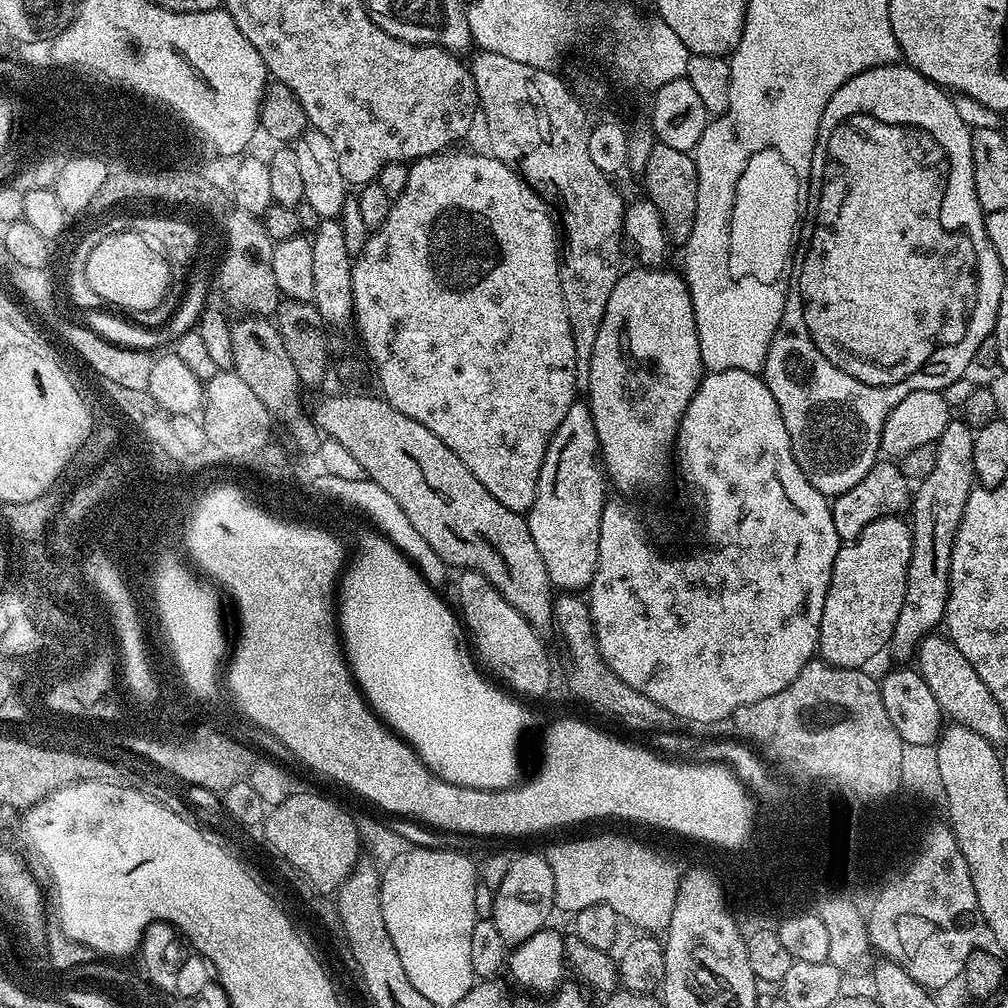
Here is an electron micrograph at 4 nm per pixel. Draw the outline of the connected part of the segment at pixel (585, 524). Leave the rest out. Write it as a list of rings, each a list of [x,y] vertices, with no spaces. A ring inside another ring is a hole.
[[[574,402],[550,438],[534,502],[526,513],[530,538],[534,538],[534,546],[538,546],[542,562],[546,562],[546,574],[553,589],[576,594],[591,585],[598,566],[598,534],[606,503],[604,484],[606,469],[600,459],[591,407]]]

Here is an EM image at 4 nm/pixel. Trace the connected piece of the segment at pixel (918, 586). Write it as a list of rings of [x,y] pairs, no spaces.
[[[949,419],[936,441],[937,461],[934,470],[919,481],[910,500],[912,525],[912,557],[906,578],[906,598],[902,598],[902,610],[898,622],[894,622],[894,634],[890,653],[896,662],[908,662],[916,655],[917,647],[927,636],[933,635],[943,625],[948,601],[950,578],[950,554],[962,514],[966,510],[966,498],[970,498],[976,484],[974,474],[975,431],[963,419]]]

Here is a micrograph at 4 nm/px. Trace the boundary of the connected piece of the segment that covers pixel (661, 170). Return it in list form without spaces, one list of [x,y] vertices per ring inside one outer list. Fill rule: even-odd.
[[[656,142],[646,158],[642,173],[647,199],[658,206],[660,217],[664,220],[664,231],[673,245],[683,246],[688,243],[690,230],[694,230],[694,218],[698,214],[698,170],[691,152],[673,150],[671,146]]]

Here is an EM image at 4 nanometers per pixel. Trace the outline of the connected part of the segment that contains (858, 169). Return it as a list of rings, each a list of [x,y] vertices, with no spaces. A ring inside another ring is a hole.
[[[903,62],[887,64],[881,68],[871,68],[865,72],[859,72],[854,78],[850,78],[845,82],[834,94],[834,98],[830,98],[830,102],[826,102],[826,110],[822,114],[822,122],[818,126],[818,138],[814,146],[812,167],[807,169],[806,172],[806,211],[803,213],[802,223],[798,228],[798,243],[795,245],[792,258],[792,277],[788,279],[788,297],[784,303],[784,313],[780,319],[780,325],[770,342],[770,350],[766,354],[762,375],[766,386],[770,390],[770,394],[774,394],[774,402],[778,402],[778,410],[782,410],[782,422],[786,422],[786,430],[792,439],[794,458],[798,462],[802,474],[806,474],[806,478],[810,478],[810,486],[814,486],[814,490],[818,490],[823,496],[829,498],[841,496],[846,490],[850,490],[850,486],[858,486],[858,482],[862,482],[862,478],[866,478],[869,470],[876,465],[876,461],[881,455],[880,439],[882,438],[882,426],[886,422],[890,410],[894,410],[894,406],[898,406],[898,402],[902,402],[902,398],[906,398],[906,394],[914,394],[914,390],[939,392],[956,380],[965,379],[967,372],[964,371],[970,366],[973,367],[978,354],[978,346],[982,346],[982,342],[986,342],[986,338],[993,335],[996,331],[998,302],[1002,294],[1002,286],[1006,283],[1006,274],[998,262],[998,254],[994,254],[994,246],[990,246],[990,238],[984,229],[986,214],[981,210],[980,203],[976,197],[976,191],[974,190],[970,124],[964,121],[963,114],[956,109],[956,104],[951,98],[953,99],[940,85],[926,79],[921,72],[909,68],[907,64]]]

